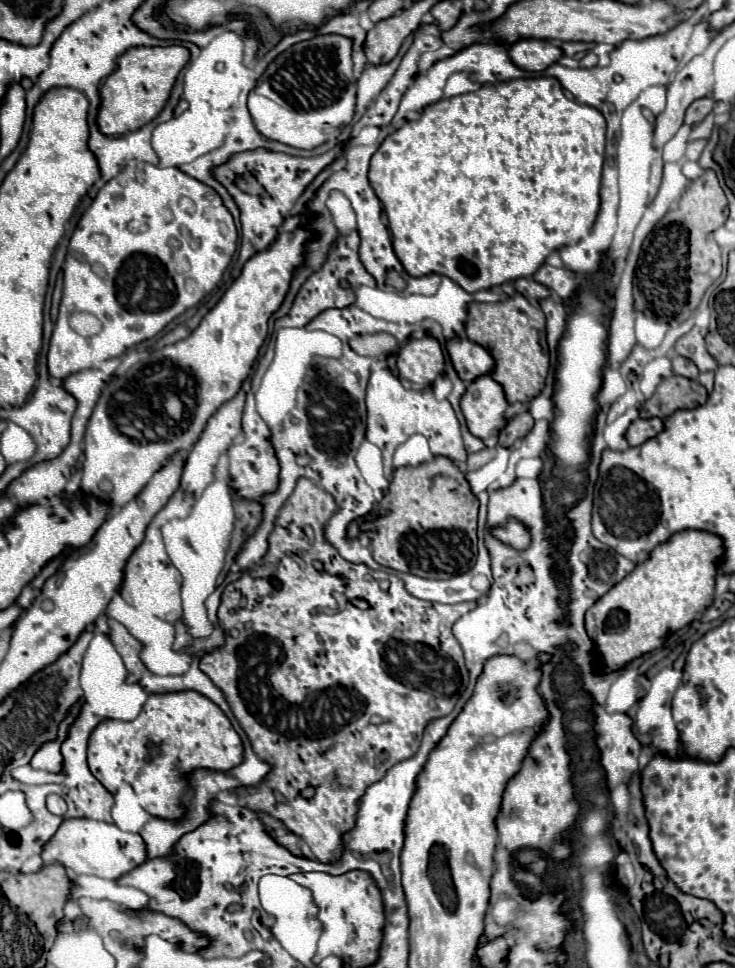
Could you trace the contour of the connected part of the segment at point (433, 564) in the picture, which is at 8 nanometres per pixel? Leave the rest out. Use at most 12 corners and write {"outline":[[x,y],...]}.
{"outline":[[450,458],[396,468],[362,524],[378,564],[476,564],[478,498]]}

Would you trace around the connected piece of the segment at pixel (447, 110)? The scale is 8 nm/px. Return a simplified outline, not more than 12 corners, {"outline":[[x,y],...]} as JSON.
{"outline":[[556,78],[430,104],[370,184],[470,294],[592,230],[604,116]]}

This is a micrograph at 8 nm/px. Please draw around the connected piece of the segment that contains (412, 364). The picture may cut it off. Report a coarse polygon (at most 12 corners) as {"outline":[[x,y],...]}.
{"outline":[[408,340],[398,352],[400,378],[432,384],[444,370],[440,342]]}

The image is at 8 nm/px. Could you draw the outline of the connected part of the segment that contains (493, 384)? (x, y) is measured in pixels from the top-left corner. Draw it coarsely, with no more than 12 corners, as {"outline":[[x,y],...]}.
{"outline":[[490,376],[468,384],[460,406],[480,440],[508,424],[508,400]]}

